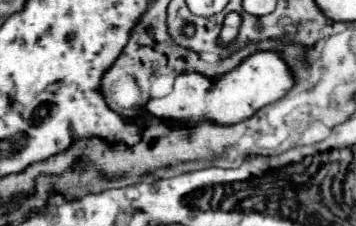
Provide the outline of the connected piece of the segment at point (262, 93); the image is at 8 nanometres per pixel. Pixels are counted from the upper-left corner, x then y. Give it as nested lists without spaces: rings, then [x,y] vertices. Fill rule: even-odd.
[[[256,51],[248,55],[236,69],[218,77],[204,77],[202,73],[180,73],[174,79],[174,89],[166,97],[152,97],[144,109],[152,117],[172,117],[172,121],[216,121],[216,125],[236,125],[252,117],[268,103],[282,99],[292,87],[294,77],[288,63],[278,51]]]

